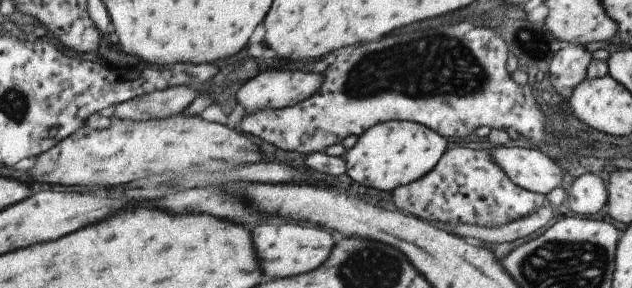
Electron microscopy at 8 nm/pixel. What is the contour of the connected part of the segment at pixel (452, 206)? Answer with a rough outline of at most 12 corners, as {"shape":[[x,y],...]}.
{"shape":[[446,149],[391,191],[397,210],[448,232],[539,209],[489,151]]}

